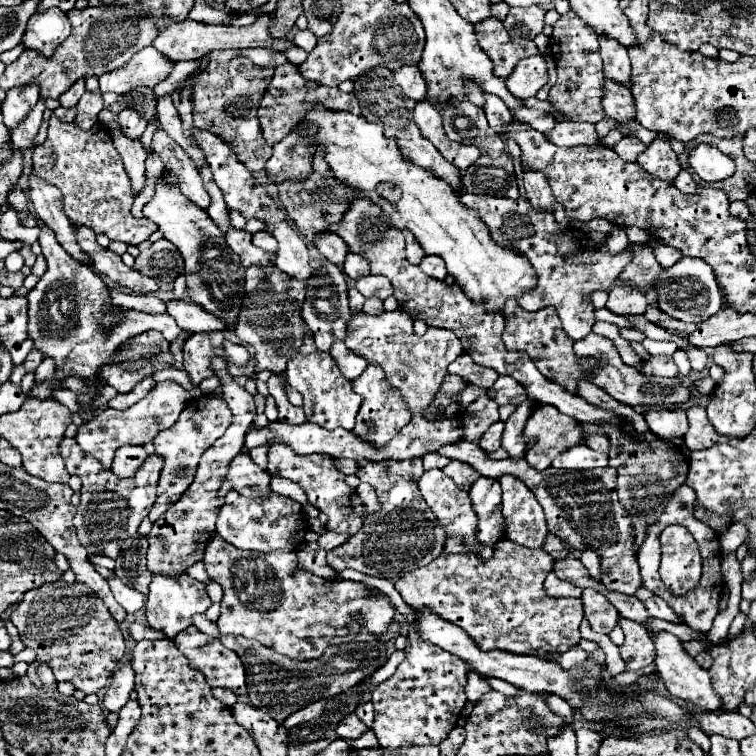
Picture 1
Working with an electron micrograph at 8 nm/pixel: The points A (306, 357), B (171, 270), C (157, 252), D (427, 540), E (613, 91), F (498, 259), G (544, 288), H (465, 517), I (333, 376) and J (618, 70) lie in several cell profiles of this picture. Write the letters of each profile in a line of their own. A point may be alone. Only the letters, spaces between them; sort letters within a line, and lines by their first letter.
A I
B C
D
E
F
G
H
J

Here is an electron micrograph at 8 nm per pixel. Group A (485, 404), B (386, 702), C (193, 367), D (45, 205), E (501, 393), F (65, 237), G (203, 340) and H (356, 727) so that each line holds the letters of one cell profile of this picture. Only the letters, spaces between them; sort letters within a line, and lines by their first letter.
A
B
C G
D F
E
H

